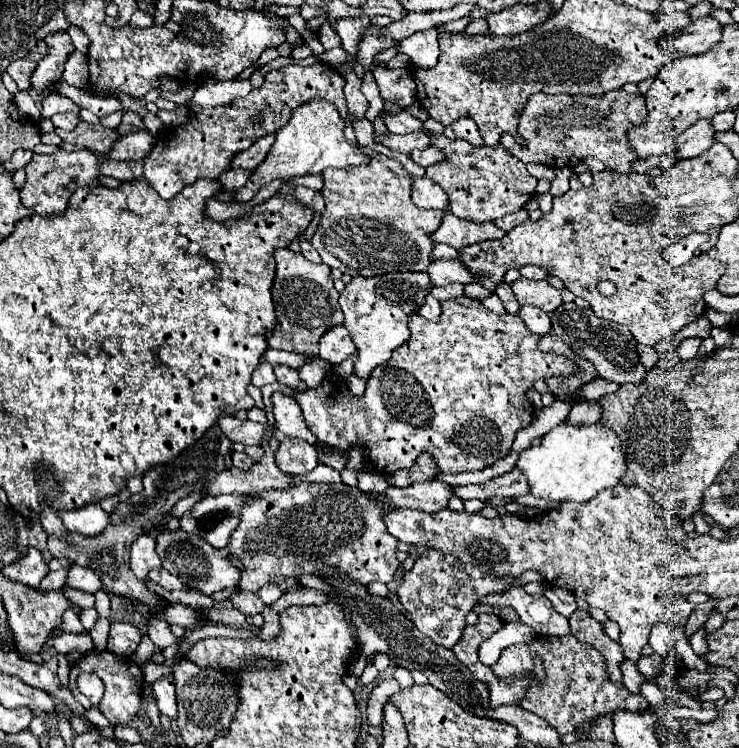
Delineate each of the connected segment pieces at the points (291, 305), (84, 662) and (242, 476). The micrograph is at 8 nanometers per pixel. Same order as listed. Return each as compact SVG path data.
M289 248L275 250L275 260L277 276L271 294L277 312L275 330L279 332L279 338L267 338L267 344L277 350L289 350L313 358L319 352L319 338L329 328L343 324L343 312L337 302L339 292L333 286L331 270L325 264L313 264L305 260L301 254L295 254Z
M109 650L89 652L89 654L85 654L81 660L77 660L71 666L71 672L69 672L69 690L73 692L73 696L79 700L79 704L83 708L91 708L89 700L77 688L77 676L81 672L95 672L103 680L103 684L105 684L105 696L103 696L103 700L99 702L97 708L101 710L101 714L111 724L131 722L137 716L137 712L141 708L141 668L129 656L113 656L113 652L109 652Z
M272 412L267 414L266 436L262 443L265 456L261 462L255 462L251 470L239 470L239 468L227 468L223 470L215 482L207 486L209 496L219 496L219 494L233 494L233 492L261 492L261 490L275 490L275 488L289 488L293 486L293 478L283 474L277 464L275 456L269 448L268 441L271 438L271 431L275 425L275 418Z

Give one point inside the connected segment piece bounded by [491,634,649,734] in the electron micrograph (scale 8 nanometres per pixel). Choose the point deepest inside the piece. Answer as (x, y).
(577, 688)

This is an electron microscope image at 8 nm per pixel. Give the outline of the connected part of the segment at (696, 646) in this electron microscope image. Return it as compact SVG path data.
M701 626L693 636L691 636L691 648L693 648L693 652L695 654L699 654L699 656L703 656L705 652L707 652L707 640L705 640L705 636L707 636L707 632L705 632L705 626Z

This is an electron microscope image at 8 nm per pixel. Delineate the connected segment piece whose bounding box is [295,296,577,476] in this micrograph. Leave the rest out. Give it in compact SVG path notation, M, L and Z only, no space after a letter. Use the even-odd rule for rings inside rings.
M467 296L443 300L441 310L437 322L429 322L419 314L409 316L411 338L393 350L387 364L371 372L361 398L351 396L347 384L335 376L327 376L319 388L295 394L309 428L317 436L317 444L345 452L359 446L363 458L371 460L371 466L383 476L411 468L421 452L433 454L441 472L483 470L507 456L515 434L531 424L533 406L525 396L527 388L541 378L577 372L577 366L565 356L541 352L537 348L539 336L529 332L517 314L497 316L483 308L479 300Z

